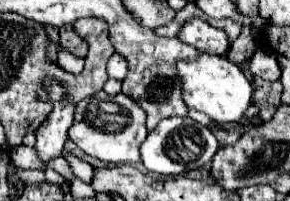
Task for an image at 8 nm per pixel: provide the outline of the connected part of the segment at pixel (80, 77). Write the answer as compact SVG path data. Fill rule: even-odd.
M81 18L73 24L73 30L89 44L87 56L85 56L85 68L77 76L69 74L61 68L59 78L65 80L71 94L75 94L75 96L79 96L79 100L83 100L83 98L89 98L95 92L103 90L103 84L109 80L107 62L115 54L115 50L109 42L105 20Z

